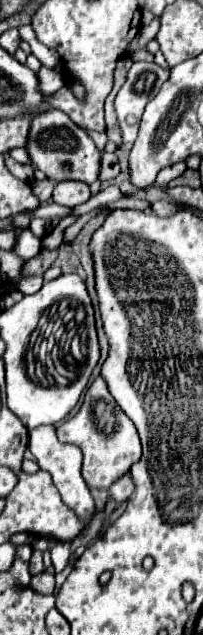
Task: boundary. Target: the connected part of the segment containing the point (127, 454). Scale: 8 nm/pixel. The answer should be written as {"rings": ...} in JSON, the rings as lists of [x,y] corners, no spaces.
{"rings":[[[101,376],[89,386],[79,414],[75,414],[71,420],[63,422],[57,428],[57,438],[59,442],[75,444],[81,448],[81,452],[85,454],[83,480],[93,488],[109,490],[115,478],[127,474],[131,464],[135,464],[141,458],[141,442],[137,430],[133,422],[125,416],[125,412],[117,406]]]}

